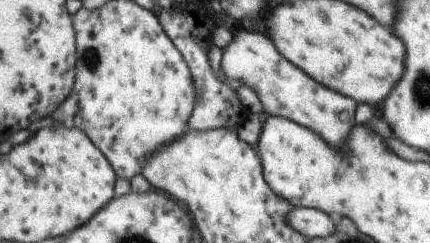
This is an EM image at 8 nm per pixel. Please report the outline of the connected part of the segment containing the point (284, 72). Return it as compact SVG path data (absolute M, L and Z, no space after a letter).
M236 23L231 41L221 48L219 68L223 77L238 80L256 94L262 106L261 117L282 117L292 122L300 122L320 134L319 137L326 142L336 142L336 146L340 146L350 126L354 124L354 100L310 80L296 66L280 58L280 54L272 46L272 42L264 38L264 34L246 32L240 28L240 24Z

